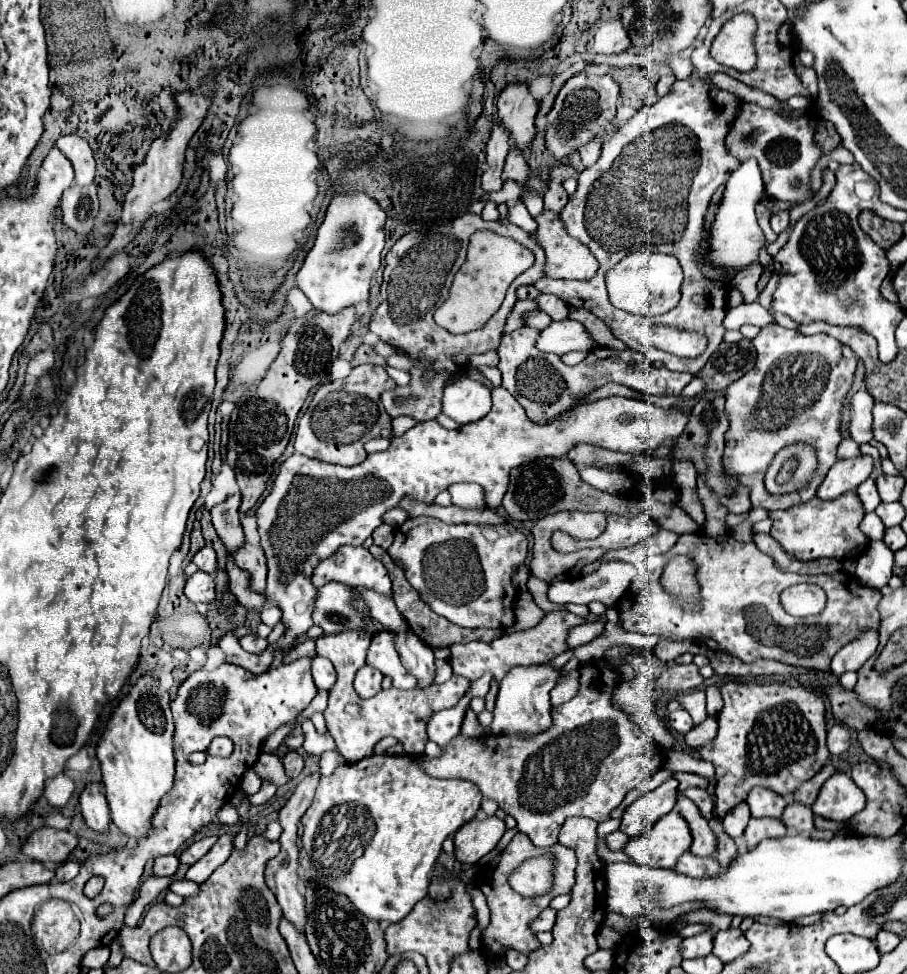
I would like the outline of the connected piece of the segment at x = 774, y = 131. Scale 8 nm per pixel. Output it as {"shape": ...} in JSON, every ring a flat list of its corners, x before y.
{"shape":[[745,104,741,116,733,122,733,128,729,134,737,134,737,142,729,144,731,154,737,160,747,160,749,156,755,156,765,182,765,192,771,198,785,200,785,202,805,202,807,190,809,190,809,172,817,164,817,160,823,156,823,150,819,144,815,144,815,132,817,132,819,120,813,114,805,114,799,118,789,118,777,110,763,108,757,104]]}

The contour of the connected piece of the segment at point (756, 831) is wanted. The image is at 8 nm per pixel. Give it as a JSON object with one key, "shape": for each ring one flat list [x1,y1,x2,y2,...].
{"shape":[[751,818,745,828,745,840,749,848,755,848,763,838,781,838,787,834,787,826,779,818]]}

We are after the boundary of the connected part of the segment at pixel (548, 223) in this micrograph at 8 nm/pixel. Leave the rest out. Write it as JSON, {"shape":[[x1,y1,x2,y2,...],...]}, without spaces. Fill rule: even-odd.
{"shape":[[543,210,537,218,537,230,533,236,533,240,545,250,545,276,547,278,571,278,571,280,591,280,595,276,595,272,599,270,599,262,595,260,595,256,591,256,589,248,585,244,581,244,579,240,575,240,573,236,569,236,563,228,563,222,559,220,557,212,551,210]]}

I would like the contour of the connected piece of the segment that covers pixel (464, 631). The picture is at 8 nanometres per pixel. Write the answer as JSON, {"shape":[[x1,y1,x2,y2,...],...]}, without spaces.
{"shape":[[373,544,373,546,369,548,369,552,385,564,385,568,387,568,387,572,389,572,389,578,391,578,391,582,393,582,393,600,395,600,395,604,397,604,401,616,407,620,409,628,411,628,421,640,427,640,427,644,429,644,431,648,451,646,451,644,457,644,457,642,475,642,475,640,491,642,491,640,495,640,495,638,499,638,499,636,503,634,503,630,489,630,489,628,475,628,475,630,471,630,471,628,459,628,459,626,455,626,453,622,449,622,447,618,435,614,427,604,423,604,423,600,421,600,419,594,411,588,411,584,407,584,405,574,401,572,401,568,397,568,397,566,393,564,391,556,387,554,387,550,383,550,383,548,379,548,379,546]]}

